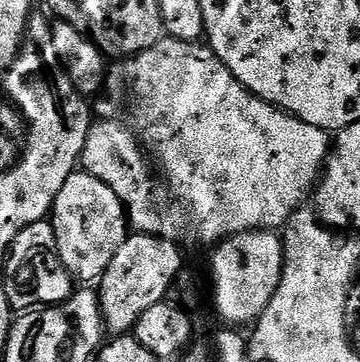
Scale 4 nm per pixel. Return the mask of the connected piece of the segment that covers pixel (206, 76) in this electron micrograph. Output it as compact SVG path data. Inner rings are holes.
M163 39L156 42L148 51L111 64L104 86L104 96L98 103L96 120L90 126L90 134L82 152L81 168L96 179L100 179L100 183L108 183L108 187L116 191L123 209L126 210L131 230L171 241L187 250L188 248L209 250L211 247L221 245L229 237L241 233L278 231L289 225L290 218L310 200L315 185L319 184L332 148L332 137L327 130L312 127L312 123L304 123L300 118L260 99L238 82L236 75L232 75L230 68L214 54L213 49L192 41Z

